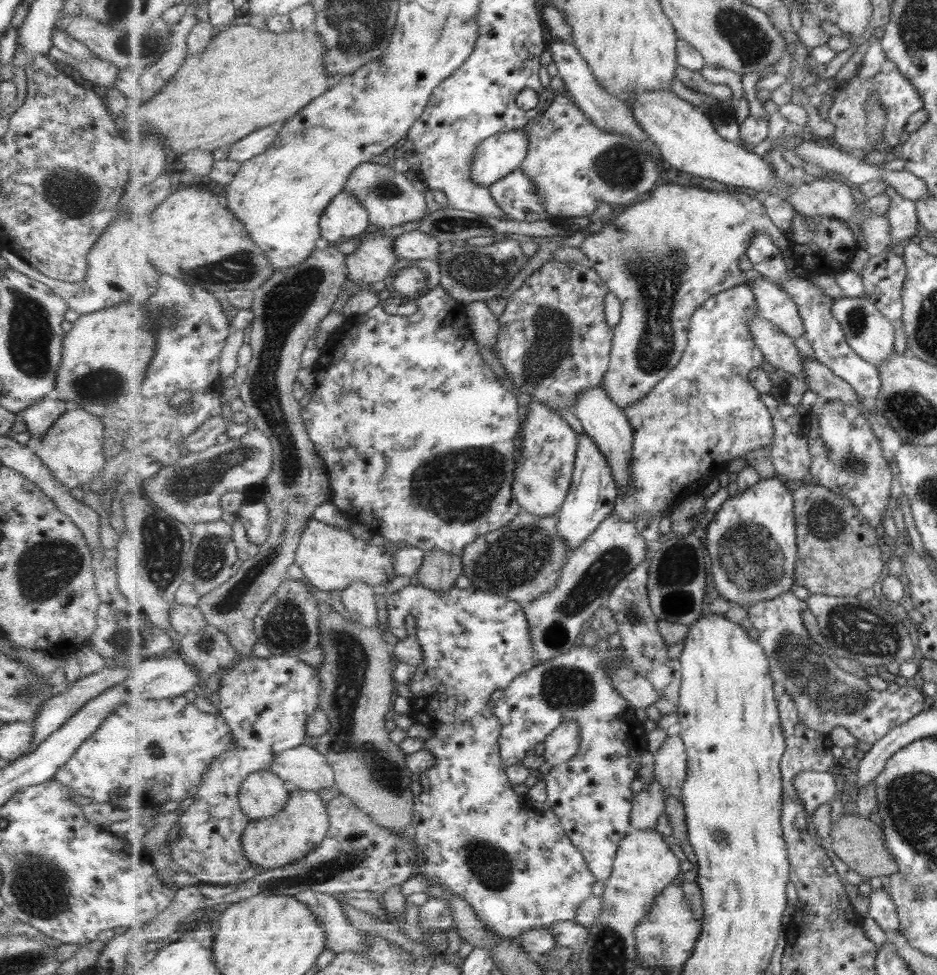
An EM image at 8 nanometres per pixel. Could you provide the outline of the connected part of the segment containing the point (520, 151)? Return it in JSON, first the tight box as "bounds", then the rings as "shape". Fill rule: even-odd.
{"bounds":[472,130,530,187],"shape":[[[508,130],[486,138],[476,150],[472,162],[472,179],[490,187],[521,168],[530,149],[528,132]]]}

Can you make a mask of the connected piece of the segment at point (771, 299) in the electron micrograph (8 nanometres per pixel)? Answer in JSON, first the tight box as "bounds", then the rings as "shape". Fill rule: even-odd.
{"bounds":[744,278,806,338],"shape":[[[764,278],[747,280],[744,284],[753,288],[761,317],[774,322],[791,338],[806,336],[801,311],[787,291]]]}

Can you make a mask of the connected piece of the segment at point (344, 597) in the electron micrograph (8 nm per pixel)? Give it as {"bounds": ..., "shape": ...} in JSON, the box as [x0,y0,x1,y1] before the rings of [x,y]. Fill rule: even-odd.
{"bounds":[340,582,377,626],"shape":[[[356,582],[341,592],[340,600],[353,620],[363,626],[375,626],[377,622],[377,600],[375,588],[366,582]]]}

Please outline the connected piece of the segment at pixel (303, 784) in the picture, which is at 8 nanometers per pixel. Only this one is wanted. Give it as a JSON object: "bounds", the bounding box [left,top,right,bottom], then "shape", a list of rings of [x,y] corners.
{"bounds":[269,743,336,792],"shape":[[[307,743],[274,756],[269,771],[305,791],[321,792],[336,786],[336,773],[330,762]]]}

